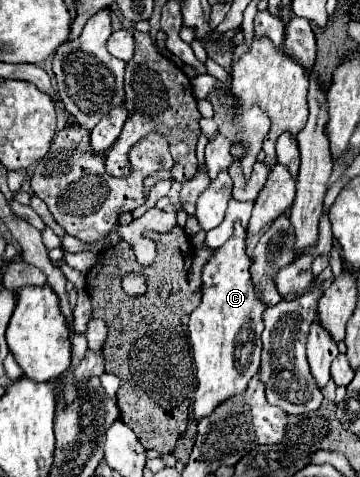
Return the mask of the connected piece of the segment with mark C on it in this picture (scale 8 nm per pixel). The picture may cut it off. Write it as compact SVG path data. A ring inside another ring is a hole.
M234 221L232 237L222 247L218 247L202 267L202 299L200 305L190 313L188 321L198 379L194 397L196 419L210 415L224 399L244 393L248 381L260 369L260 333L264 329L262 313L266 311L266 303L256 297L250 265L252 259L246 253L246 229L240 225L240 221Z

